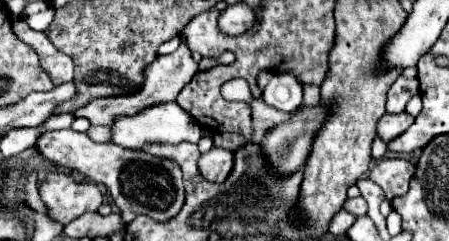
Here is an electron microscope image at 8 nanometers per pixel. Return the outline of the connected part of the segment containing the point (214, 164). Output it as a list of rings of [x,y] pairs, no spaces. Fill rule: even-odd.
[[[212,147],[210,151],[202,153],[198,159],[198,169],[202,173],[204,179],[214,181],[214,183],[222,183],[232,169],[234,163],[234,153],[222,147]]]

